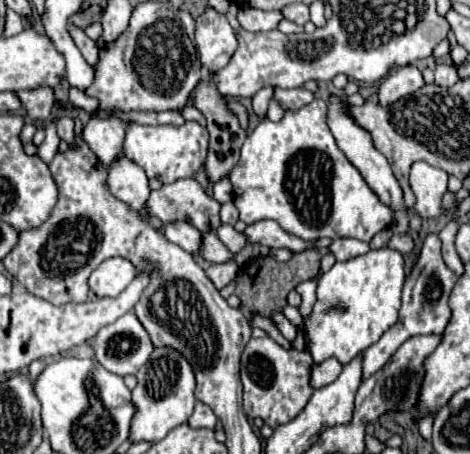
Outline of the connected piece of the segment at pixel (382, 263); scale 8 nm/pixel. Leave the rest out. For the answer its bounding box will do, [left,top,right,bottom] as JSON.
[303,247,403,365]

